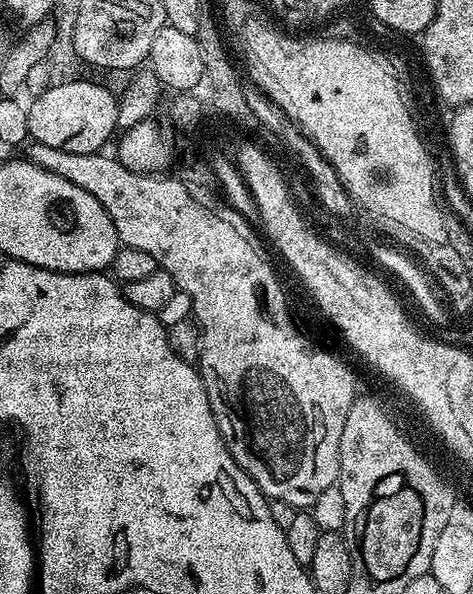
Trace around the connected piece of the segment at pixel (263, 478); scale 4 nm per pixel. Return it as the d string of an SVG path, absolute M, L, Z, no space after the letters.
M35 142L29 143L27 148L27 159L31 160L33 164L42 166L42 170L50 170L50 174L58 174L62 178L74 182L74 186L82 186L82 190L86 190L86 194L94 194L94 198L98 198L98 202L102 202L106 214L110 214L110 218L114 222L114 230L118 234L121 245L134 250L146 250L146 254L154 254L157 265L163 271L168 272L170 278L174 278L177 289L190 294L192 316L196 323L200 325L202 333L200 337L198 371L201 378L204 379L204 389L210 398L210 406L212 407L214 418L218 422L220 437L223 438L225 446L230 450L234 462L259 486L261 492L264 493L269 501L280 499L282 502L288 502L290 506L297 510L311 509L312 503L318 498L318 494L322 494L322 490L333 487L339 481L342 426L346 422L346 414L350 410L350 406L358 399L356 376L338 357L331 356L326 349L319 348L316 344L311 344L292 325L292 320L288 317L288 300L284 297L284 288L280 285L280 280L276 277L275 270L264 261L263 254L252 245L251 238L246 233L239 232L226 217L219 216L211 207L208 208L194 202L190 198L189 191L186 190L179 178L160 180L164 178L156 174L135 172L127 168L115 155L104 156L105 153L103 151L95 152L94 154L70 154L67 150L54 150L54 146L42 146Z

